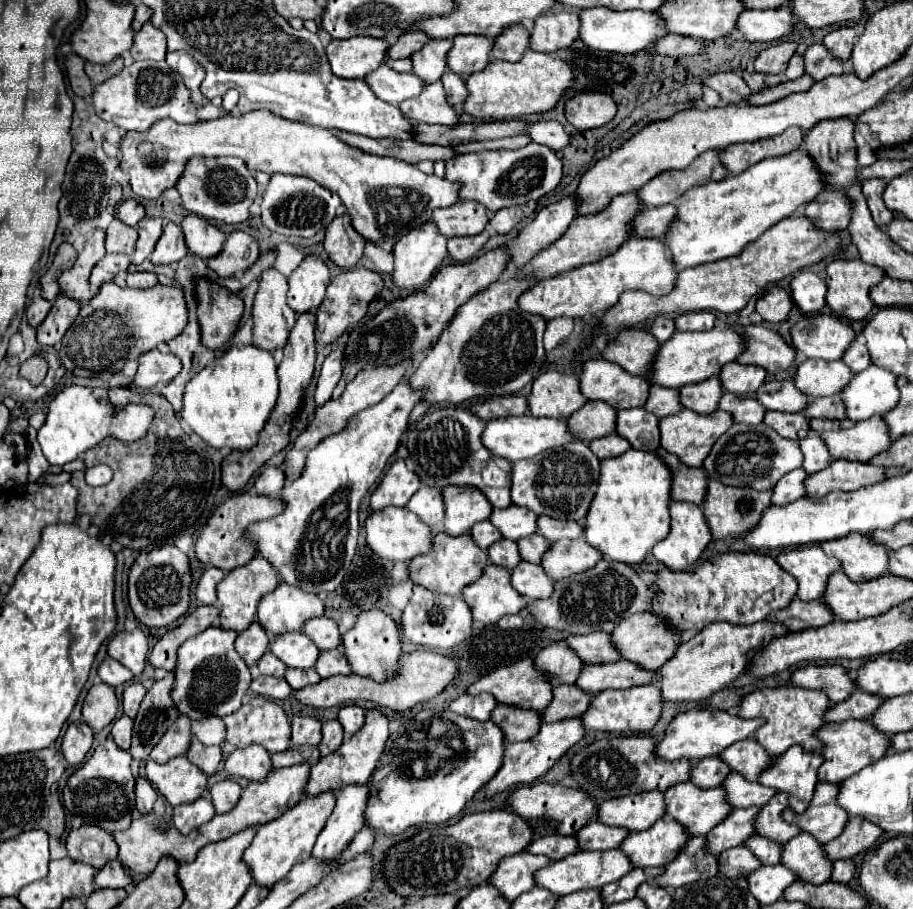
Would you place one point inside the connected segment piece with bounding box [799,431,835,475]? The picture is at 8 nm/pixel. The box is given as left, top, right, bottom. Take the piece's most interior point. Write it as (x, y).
(817, 456)

